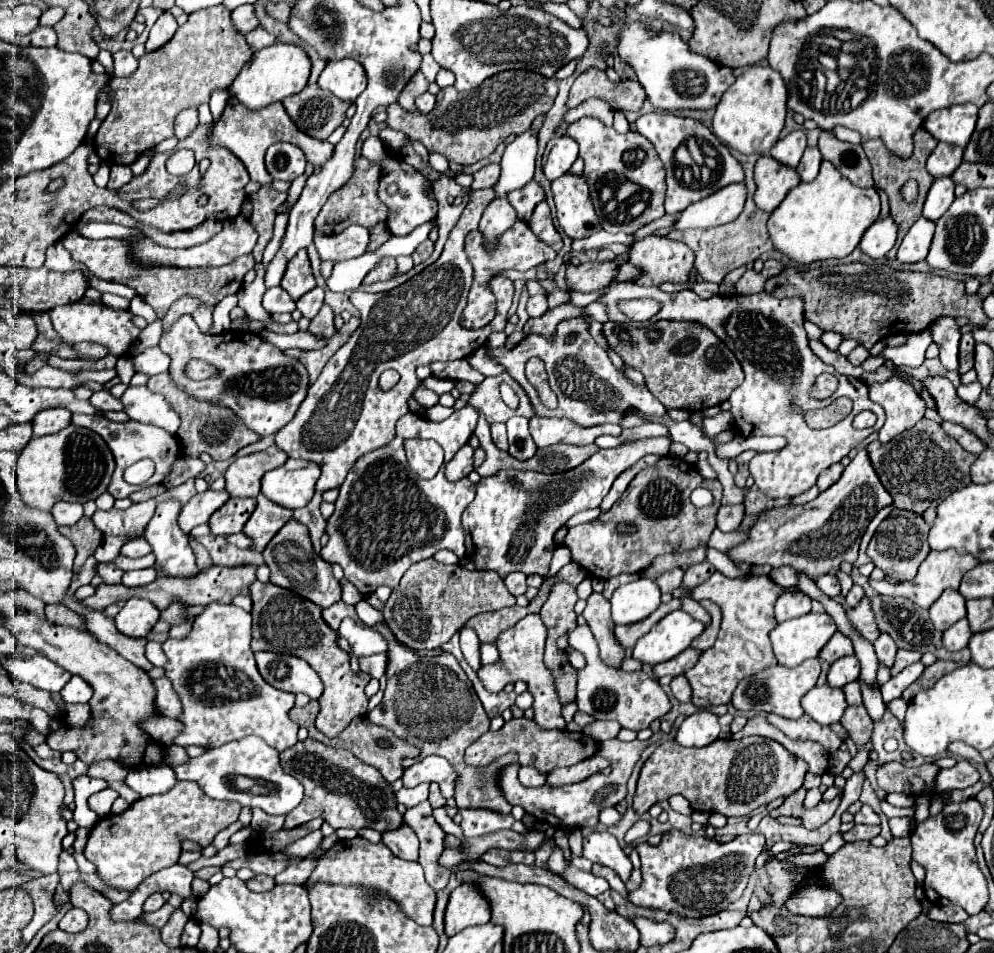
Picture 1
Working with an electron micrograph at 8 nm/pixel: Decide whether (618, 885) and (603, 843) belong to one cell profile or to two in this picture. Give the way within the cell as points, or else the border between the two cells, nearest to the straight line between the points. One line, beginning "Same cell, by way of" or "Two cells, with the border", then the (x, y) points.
Two cells, with the border (594, 863), (606, 865), (608, 866), (608, 868), (615, 870), (618, 873), (618, 876), (620, 876), (620, 878), (625, 883)

